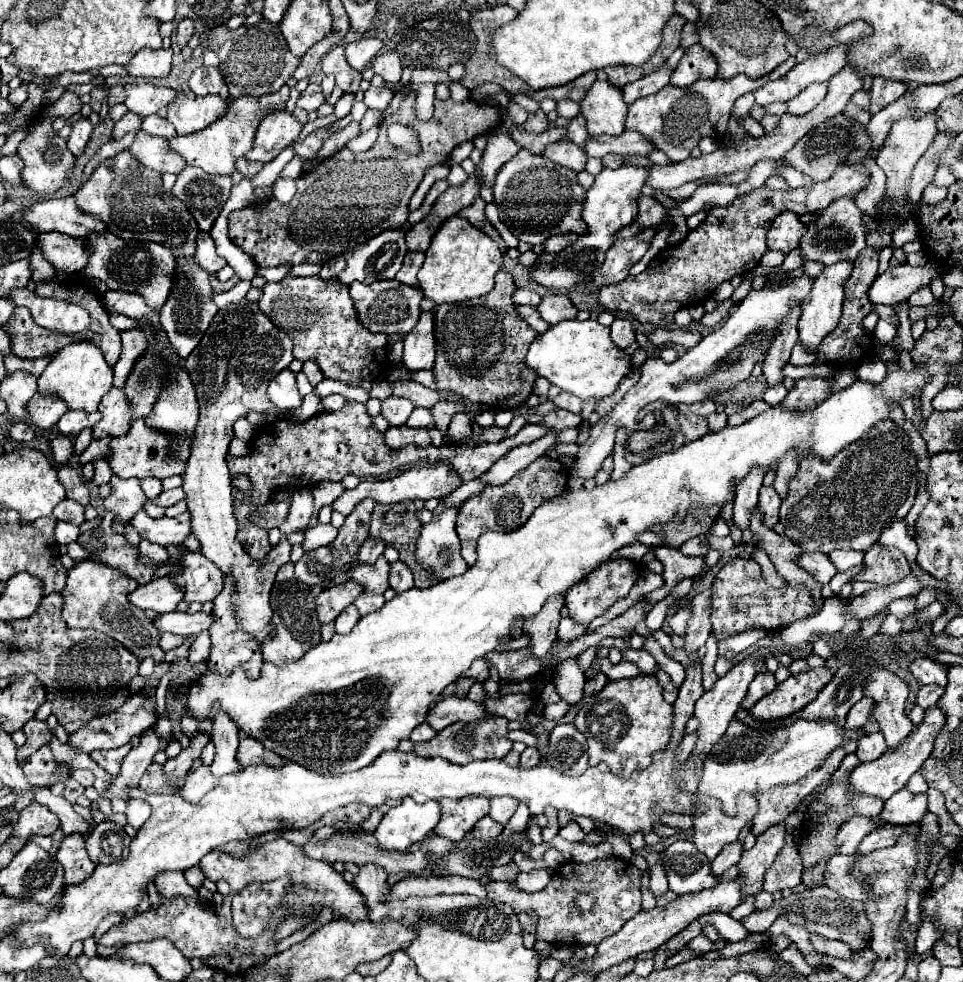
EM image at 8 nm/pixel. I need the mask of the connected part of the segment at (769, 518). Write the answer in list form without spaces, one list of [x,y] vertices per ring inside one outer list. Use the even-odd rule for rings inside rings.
[[[761,487],[757,509],[763,515],[763,525],[765,527],[771,529],[779,521],[779,505],[781,505],[781,499],[775,493],[775,489],[773,487]]]

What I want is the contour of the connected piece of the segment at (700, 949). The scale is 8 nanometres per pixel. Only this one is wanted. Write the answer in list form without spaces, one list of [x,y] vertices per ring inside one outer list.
[[[699,935],[699,937],[695,937],[691,943],[687,943],[687,945],[685,945],[685,949],[695,951],[695,953],[707,953],[707,951],[713,951],[715,947],[721,947],[721,943],[725,943],[725,941],[721,939],[719,943],[711,943],[711,941],[709,941],[709,939],[705,939],[703,935]]]

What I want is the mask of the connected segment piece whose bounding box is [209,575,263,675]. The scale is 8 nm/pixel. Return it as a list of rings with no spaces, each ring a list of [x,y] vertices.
[[[223,575],[223,591],[213,599],[213,611],[211,615],[215,617],[213,625],[209,627],[209,635],[211,635],[211,655],[209,655],[209,665],[217,671],[229,673],[233,671],[233,667],[245,667],[245,671],[249,671],[249,675],[257,675],[263,659],[261,659],[261,651],[259,645],[255,641],[253,635],[245,633],[235,617],[235,605],[233,605],[233,579],[231,575]]]

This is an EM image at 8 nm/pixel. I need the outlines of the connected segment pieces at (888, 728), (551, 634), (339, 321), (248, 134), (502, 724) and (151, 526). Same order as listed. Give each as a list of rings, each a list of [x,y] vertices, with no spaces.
[[[875,669],[869,677],[869,683],[865,683],[865,695],[873,697],[873,701],[877,703],[873,717],[877,719],[887,745],[895,749],[915,729],[915,725],[903,711],[907,685],[897,675],[885,669]]]
[[[561,595],[561,599],[549,599],[549,603],[545,603],[541,615],[537,615],[537,619],[533,619],[533,623],[525,623],[525,627],[523,627],[523,635],[529,635],[529,647],[533,649],[531,655],[537,661],[541,661],[545,657],[545,653],[557,639],[561,607],[563,607],[563,595]]]
[[[319,275],[285,277],[279,283],[265,283],[257,305],[261,307],[261,313],[293,341],[295,359],[313,359],[325,377],[349,385],[361,385],[369,391],[375,373],[385,369],[387,335],[375,335],[363,329],[347,285],[333,279],[321,279]]]
[[[283,85],[279,91],[263,95],[263,97],[253,97],[253,95],[241,95],[237,99],[231,99],[227,105],[227,111],[221,119],[211,123],[209,127],[191,133],[191,135],[175,135],[169,139],[169,147],[183,155],[187,165],[199,167],[211,175],[233,175],[235,173],[235,161],[237,157],[243,157],[251,147],[253,147],[253,137],[257,131],[259,121],[277,109],[267,109],[267,107],[285,107],[289,99],[289,87]]]
[[[491,715],[487,719],[481,719],[481,721],[472,723],[465,729],[463,722],[453,723],[445,729],[441,729],[433,739],[425,741],[425,743],[415,743],[415,753],[421,755],[421,757],[443,757],[447,761],[453,761],[453,763],[459,763],[459,765],[465,765],[469,761],[475,761],[475,759],[503,759],[509,749],[511,749],[511,741],[507,739],[507,729],[509,725],[509,719],[505,717],[499,717],[499,715]]]
[[[141,509],[139,513],[135,513],[131,517],[129,525],[133,525],[137,529],[141,539],[147,539],[157,545],[169,545],[169,543],[181,545],[191,533],[189,531],[189,511],[185,511],[173,519],[169,519],[169,517],[153,519]]]

